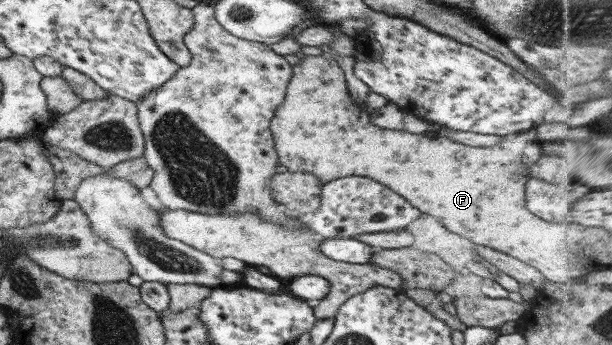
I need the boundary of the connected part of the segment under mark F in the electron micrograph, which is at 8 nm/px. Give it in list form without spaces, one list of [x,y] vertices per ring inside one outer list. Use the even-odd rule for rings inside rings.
[[[332,53],[305,56],[291,66],[291,71],[284,99],[276,107],[269,123],[278,165],[286,167],[286,171],[312,173],[320,184],[352,175],[370,177],[404,197],[418,211],[434,217],[451,233],[470,240],[475,247],[494,249],[517,259],[530,257],[537,251],[544,251],[559,261],[566,259],[562,245],[566,231],[557,223],[536,217],[525,206],[524,185],[531,177],[529,166],[545,153],[536,143],[534,127],[502,136],[502,140],[488,147],[462,145],[441,134],[412,134],[405,130],[384,129],[370,122],[371,109],[352,102],[344,71]]]

